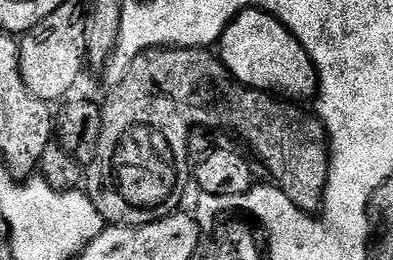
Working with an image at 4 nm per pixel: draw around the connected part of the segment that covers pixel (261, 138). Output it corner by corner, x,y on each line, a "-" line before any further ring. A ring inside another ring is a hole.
148,48
147,51
142,52
142,54
131,63
129,70
122,76
121,82
114,85
111,92
111,96
106,102
103,102
101,106
102,128
101,134
99,135
98,148
85,170
85,176
91,179
91,185
86,188
111,188
111,202
115,202
115,188
126,188
133,185
139,188
145,188
147,184
145,178
153,181
155,184
166,183
167,181
163,176
163,172
159,172
159,168
163,168
163,164
167,164
167,168
171,168
172,178
178,178
189,184
191,180
190,169
182,168
183,164
187,163
189,158
191,159
191,151
188,146
189,130
195,127
201,127
208,130
216,130
215,128
223,127
232,128
232,130
235,131
249,147
251,147
252,153
250,152
250,155
254,157
256,161
259,159
260,162
267,167
268,174
272,176
268,177
273,181
275,187
279,188
286,194
286,196
288,196
300,210
315,214
322,209
323,191
327,185
331,150
327,138
327,131
325,130
325,126
319,121
318,115
312,114
310,111
307,113
306,110
303,109
306,107
300,106
298,103
288,102
278,96
271,95
270,92
262,92
261,90
250,88
241,82
237,82
231,77
230,70
225,67
223,61
219,59
214,51
206,48

